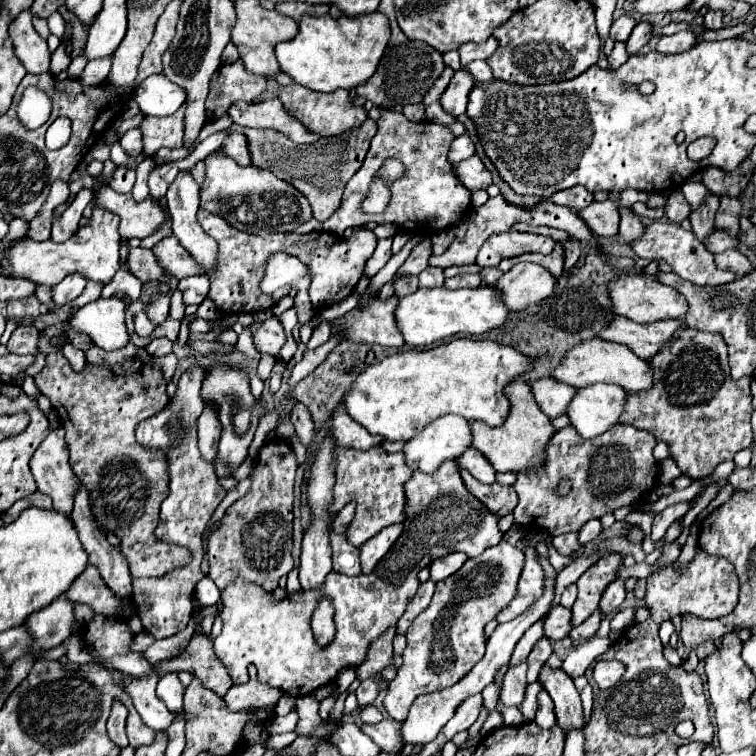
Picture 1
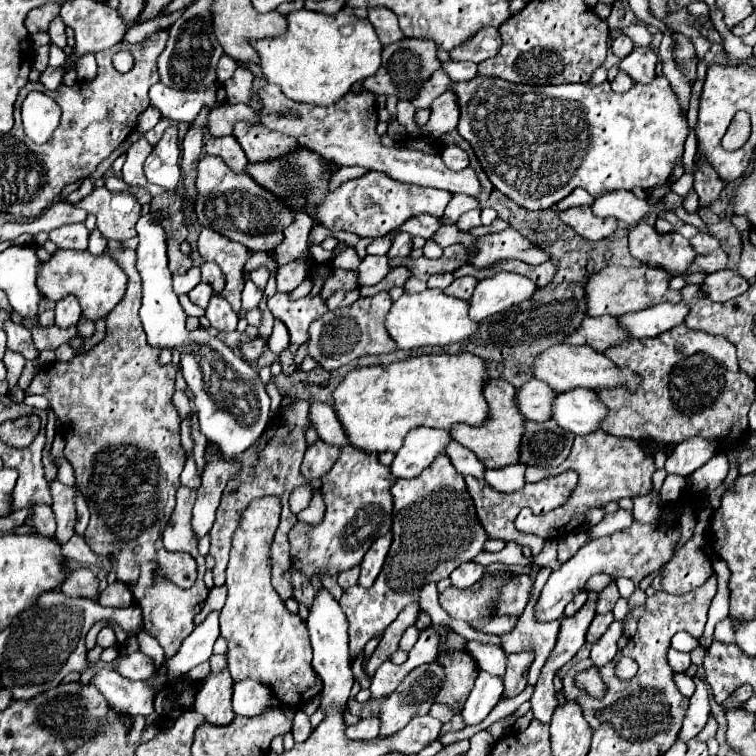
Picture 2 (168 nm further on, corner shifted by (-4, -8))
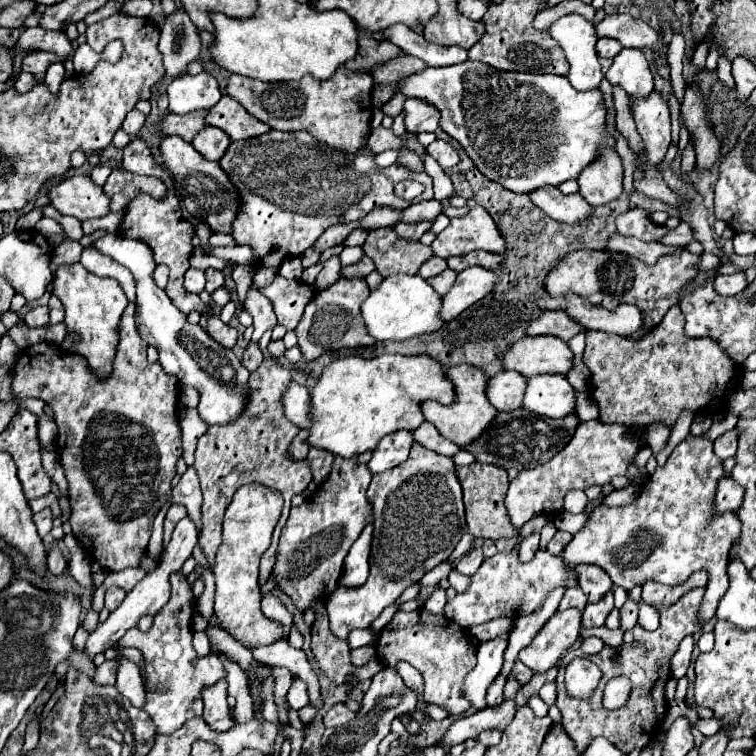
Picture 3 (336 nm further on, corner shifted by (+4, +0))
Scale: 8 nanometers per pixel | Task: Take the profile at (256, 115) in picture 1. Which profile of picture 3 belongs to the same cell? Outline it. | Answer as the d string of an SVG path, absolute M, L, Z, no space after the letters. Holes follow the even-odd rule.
M193 111L187 115L167 113L159 123L159 131L163 135L179 135L181 139L191 141L193 135L197 135L197 131L201 131L201 127L205 127L205 123L203 123L205 115L207 115L207 111Z

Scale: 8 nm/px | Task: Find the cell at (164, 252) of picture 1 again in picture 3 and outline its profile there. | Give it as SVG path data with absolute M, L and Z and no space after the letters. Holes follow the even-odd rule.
M207 269L205 271L207 275L207 281L209 281L209 287L205 287L207 293L213 293L215 289L219 289L223 285L223 273L221 271L215 271L215 269Z

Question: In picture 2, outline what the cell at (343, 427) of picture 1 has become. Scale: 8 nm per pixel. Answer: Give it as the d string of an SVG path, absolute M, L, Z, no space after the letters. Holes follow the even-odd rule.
M313 403L311 405L311 421L315 431L319 433L319 437L335 447L345 447L349 445L349 437L335 413L335 409L331 405L323 405L323 403Z

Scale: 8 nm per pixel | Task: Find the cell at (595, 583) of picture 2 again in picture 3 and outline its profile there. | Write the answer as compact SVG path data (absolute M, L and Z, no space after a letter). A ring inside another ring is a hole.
M517 549L501 551L483 561L479 571L471 577L469 589L461 595L455 595L455 599L447 601L443 615L449 621L461 625L463 629L469 629L495 617L530 615L541 606L553 587L575 587L575 585L577 577L573 575L573 569L565 569L563 559L549 555L545 549L539 549L535 557L527 563L519 561Z

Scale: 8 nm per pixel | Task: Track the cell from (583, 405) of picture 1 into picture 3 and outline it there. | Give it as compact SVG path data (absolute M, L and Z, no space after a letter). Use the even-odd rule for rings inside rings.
M531 375L523 395L523 409L555 419L565 417L575 411L575 389L565 375Z

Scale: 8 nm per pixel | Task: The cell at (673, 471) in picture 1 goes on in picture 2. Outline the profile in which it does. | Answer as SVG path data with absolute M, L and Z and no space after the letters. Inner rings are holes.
M693 437L671 449L667 463L665 463L665 471L687 477L689 473L693 473L695 469L705 465L713 455L715 455L713 443L709 443L701 437Z

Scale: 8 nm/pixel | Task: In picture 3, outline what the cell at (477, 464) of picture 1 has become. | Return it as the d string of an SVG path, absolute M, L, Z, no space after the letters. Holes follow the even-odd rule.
M423 421L417 429L413 429L413 441L427 449L433 449L441 455L449 455L449 457L459 451L459 447L455 443L441 437L439 431L433 427L433 423L427 423L427 421Z

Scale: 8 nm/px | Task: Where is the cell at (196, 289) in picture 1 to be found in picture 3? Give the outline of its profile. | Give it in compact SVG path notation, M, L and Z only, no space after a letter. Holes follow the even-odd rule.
M191 267L191 269L185 273L185 289L187 289L189 293L201 293L203 287L205 287L205 271Z

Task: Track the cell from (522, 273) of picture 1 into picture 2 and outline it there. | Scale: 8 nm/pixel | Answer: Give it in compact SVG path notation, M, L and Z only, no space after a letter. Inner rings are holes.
M501 273L491 279L483 279L477 285L477 291L471 299L471 319L483 321L499 311L507 311L509 307L531 299L537 291L535 281L519 273Z

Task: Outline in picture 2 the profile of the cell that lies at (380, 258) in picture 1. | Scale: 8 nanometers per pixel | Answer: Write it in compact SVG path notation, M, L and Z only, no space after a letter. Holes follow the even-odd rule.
M399 233L393 241L393 245L389 247L387 251L387 257L389 259L395 259L395 257L407 257L411 253L411 235L409 233Z

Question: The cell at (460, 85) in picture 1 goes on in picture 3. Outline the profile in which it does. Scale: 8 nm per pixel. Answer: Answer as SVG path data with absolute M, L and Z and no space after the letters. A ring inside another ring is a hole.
M407 99L403 103L405 111L405 131L407 133L431 133L439 127L439 115L435 107L429 107L427 103L417 103L417 99Z

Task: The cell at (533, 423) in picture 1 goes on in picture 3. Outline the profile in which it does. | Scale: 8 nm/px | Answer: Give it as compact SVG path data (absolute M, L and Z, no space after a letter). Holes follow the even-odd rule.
M453 365L449 367L449 371L445 371L445 377L453 383L453 389L455 389L455 401L451 405L443 405L439 401L425 401L421 403L421 411L423 411L423 417L433 423L437 427L437 431L453 441L455 445L465 445L465 443L471 443L475 439L477 433L481 433L491 421L493 421L493 415L497 413L491 403L487 401L487 395L485 395L485 387L487 387L487 377L483 375L483 371L477 371L477 367L473 365Z

